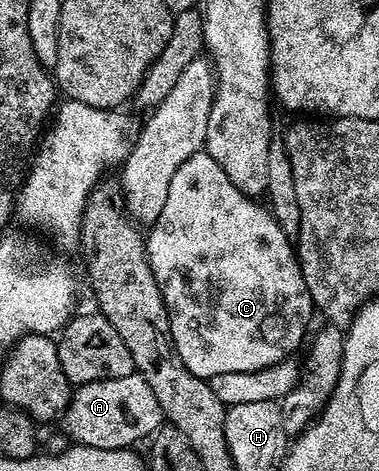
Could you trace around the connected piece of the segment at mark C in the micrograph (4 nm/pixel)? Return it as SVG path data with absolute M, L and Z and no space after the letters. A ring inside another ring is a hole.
M201 151L190 155L188 159L176 171L170 179L170 185L166 191L166 207L162 207L162 215L158 215L156 221L151 222L146 233L146 250L148 253L148 265L152 268L154 279L160 288L160 294L164 300L165 307L168 308L168 332L172 348L175 349L177 357L188 370L196 377L209 379L214 375L225 374L226 372L254 372L262 368L268 368L271 364L287 358L292 353L291 349L296 349L305 340L309 332L308 320L314 317L314 306L312 296L302 279L300 263L294 256L294 247L282 231L282 227L272 217L272 212L267 204L259 200L246 196L222 171L214 159L210 159L207 151Z

